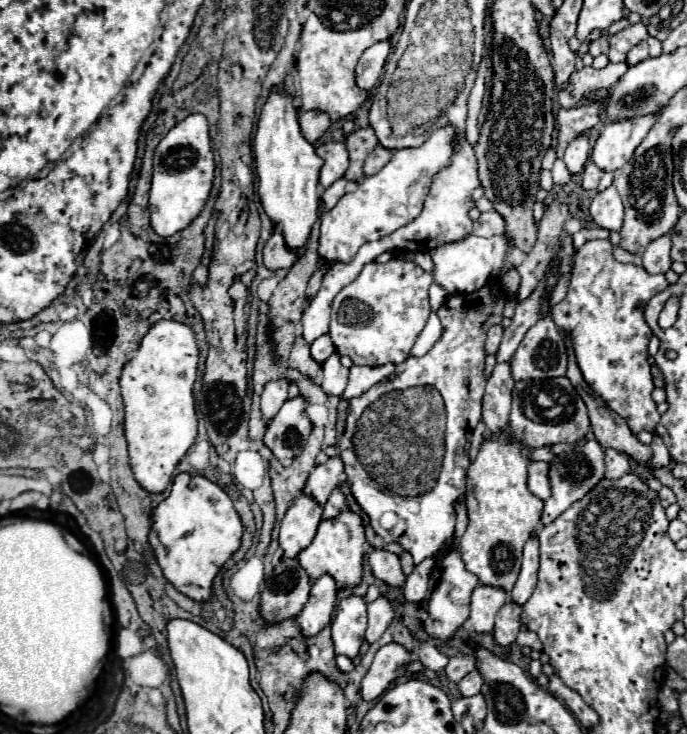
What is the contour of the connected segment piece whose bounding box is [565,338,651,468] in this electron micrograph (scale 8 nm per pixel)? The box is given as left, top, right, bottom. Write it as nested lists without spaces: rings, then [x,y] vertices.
[[[567,338],[567,352],[569,352],[569,368],[567,368],[567,378],[573,382],[573,386],[577,386],[577,394],[581,394],[587,412],[589,412],[589,420],[591,420],[591,430],[595,434],[595,440],[603,446],[603,448],[615,448],[619,452],[625,452],[629,456],[633,456],[635,460],[643,462],[647,468],[649,466],[649,458],[651,458],[651,448],[647,444],[641,444],[637,440],[637,436],[629,430],[627,422],[619,416],[615,416],[617,420],[613,420],[613,414],[607,406],[603,406],[605,402],[587,386],[587,382],[581,376],[581,370],[575,362],[575,354],[571,348],[571,340]]]

